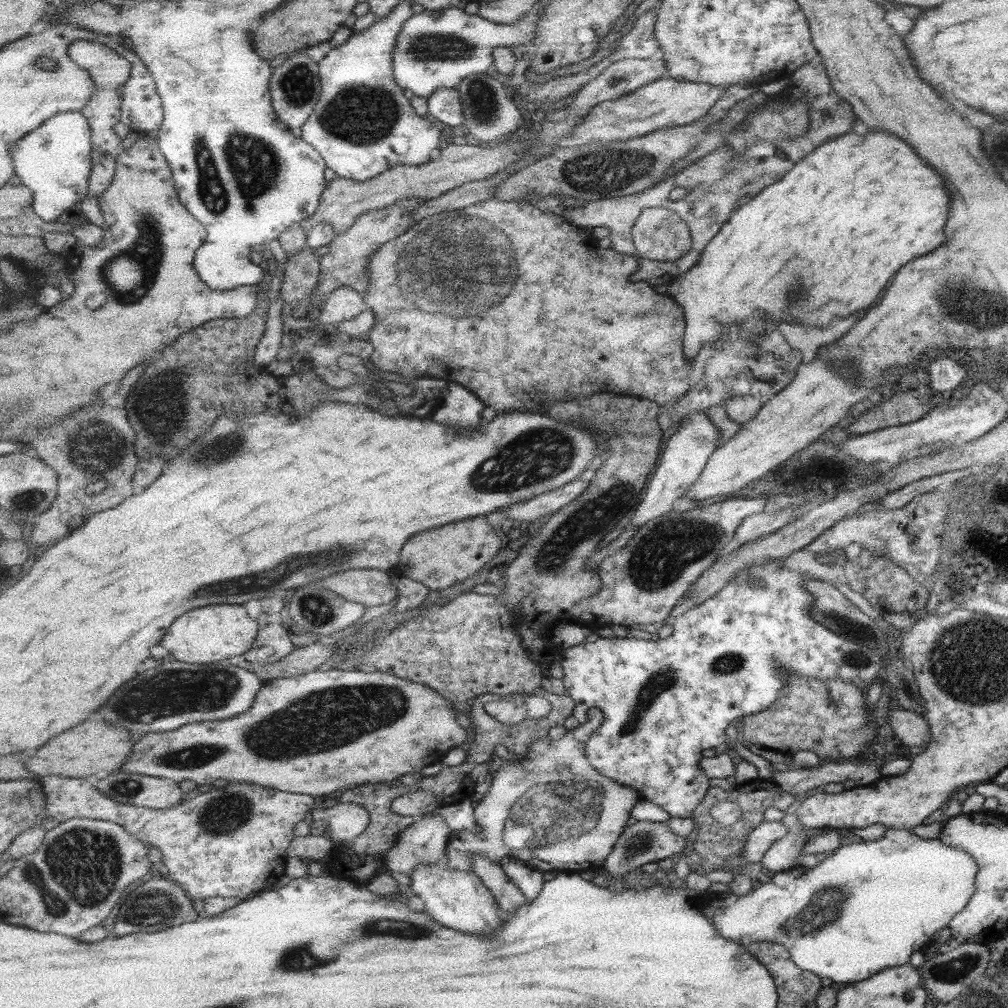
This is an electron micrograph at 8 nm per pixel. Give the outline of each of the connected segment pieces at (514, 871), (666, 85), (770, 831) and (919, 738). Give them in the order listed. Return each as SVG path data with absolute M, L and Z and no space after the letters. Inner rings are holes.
M505 856L503 860L499 860L498 863L511 882L523 891L525 898L527 898L525 901L528 904L537 900L546 884L545 878L543 878L543 871L527 866L520 859L513 859L508 856Z
M670 77L659 79L627 93L624 97L601 102L563 137L557 147L575 148L592 142L631 140L660 128L691 125L711 113L714 104L723 96L724 90L725 87L708 83L679 81Z
M764 820L753 829L747 837L741 852L738 854L741 864L744 862L759 863L763 853L775 840L787 834L785 826L780 822L765 822Z
M891 708L888 713L889 726L893 734L906 746L921 746L930 738L926 720L907 709Z

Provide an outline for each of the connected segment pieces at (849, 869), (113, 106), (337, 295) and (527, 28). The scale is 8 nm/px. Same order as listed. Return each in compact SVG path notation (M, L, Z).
M885 828L882 837L874 841L861 841L859 843L849 843L847 845L839 845L837 851L820 860L815 867L809 868L803 865L795 864L795 866L786 871L777 872L771 875L771 880L764 884L755 884L747 893L735 896L729 893L725 898L719 897L715 892L701 892L698 898L698 904L703 914L706 914L711 922L718 928L723 938L731 942L737 942L740 945L746 945L749 942L759 942L761 940L771 941L780 944L786 948L788 956L801 970L809 971L821 978L829 978L832 982L857 982L870 977L872 974L883 970L885 967L904 965L908 962L912 952L923 952L925 948L932 942L930 936L933 932L941 928L945 928L947 923L957 914L970 899L975 890L974 878L977 872L977 865L971 856L953 850L949 846L939 844L938 839L923 839L919 836L909 833L907 829Z
M81 39L76 40L69 47L69 58L77 66L87 70L95 84L94 96L82 112L87 116L92 130L94 168L90 176L89 194L101 198L113 183L116 175L117 157L120 155L119 148L121 148L122 138L115 135L115 124L121 122L123 86L131 78L132 65L109 46L97 41Z
M343 285L330 292L323 306L321 320L331 325L349 322L367 309L362 294L354 287Z
M451 7L441 10L426 9L414 14L403 25L398 36L398 44L393 51L393 70L395 80L403 89L410 89L415 95L428 99L437 89L457 88L461 82L471 74L484 74L489 66L494 64L494 52L497 46L505 46L517 50L523 45L533 43L536 37L536 26L540 19L540 12L528 12L523 20L516 24L503 24L483 18L479 14L467 14L464 9Z

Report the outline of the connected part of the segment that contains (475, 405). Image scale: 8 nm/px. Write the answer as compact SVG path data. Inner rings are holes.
M457 380L448 382L449 393L444 401L433 411L432 417L441 424L450 424L454 428L478 428L483 422L481 412L485 404L466 386L457 384Z

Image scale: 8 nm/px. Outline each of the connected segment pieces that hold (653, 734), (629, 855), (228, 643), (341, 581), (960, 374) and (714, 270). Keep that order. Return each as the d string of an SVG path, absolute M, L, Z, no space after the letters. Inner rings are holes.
M781 562L769 563L769 565L751 565L743 570L737 571L735 577L723 587L723 590L717 596L709 598L700 605L694 606L691 610L676 618L672 625L673 633L665 639L645 640L637 638L619 638L619 637L601 637L591 643L581 643L571 648L563 650L561 654L561 664L563 666L565 677L562 679L566 690L575 701L574 713L572 714L579 723L588 720L590 709L602 709L605 718L599 730L587 741L586 755L590 763L605 777L615 779L617 782L629 785L638 790L640 798L661 805L671 814L673 818L680 819L691 818L699 805L705 800L709 786L709 777L700 767L700 760L703 758L703 750L714 748L723 744L723 730L727 728L727 722L739 716L747 716L761 712L767 706L773 704L777 694L782 693L782 689L787 684L787 676L803 676L803 678L813 678L819 682L825 680L841 680L841 682L851 682L851 684L869 683L873 679L881 678L881 668L884 666L884 660L877 649L869 648L865 645L858 645L847 641L839 635L827 630L817 621L809 617L809 608L813 608L813 600L816 596L809 594L802 586L805 582L817 582L819 579L812 578L809 575L799 574L793 571L783 570Z
M637 821L632 825L625 826L625 830L621 832L613 852L609 854L603 866L601 866L602 871L599 871L597 874L594 871L592 882L597 886L609 888L609 878L611 876L622 878L622 876L631 874L633 870L644 864L656 863L665 857L674 858L685 850L685 846L687 846L685 837L675 834L667 824L663 822Z
M243 605L205 606L199 610L191 610L191 614L183 614L183 618L175 620L175 626L171 626L167 638L163 638L163 646L167 646L171 654L183 662L194 664L226 662L230 658L249 652L259 631L259 624L247 615Z
M359 569L339 572L321 579L325 589L365 607L389 604L397 598L397 586L389 579L387 571Z
M945 356L930 359L928 374L930 378L930 388L936 394L937 398L955 393L955 391L968 380L963 361L953 361Z
M871 132L863 138L845 134L845 136L839 136L831 142L817 146L811 154L807 154L805 158L800 158L775 184L768 185L767 190L761 190L757 196L751 196L748 202L749 206L744 203L730 213L731 216L723 223L721 230L705 247L701 260L691 270L674 277L667 288L666 294L673 297L683 307L686 314L684 351L688 360L693 360L699 356L705 342L713 343L717 340L723 340L723 334L727 333L729 328L737 329L739 334L749 340L756 338L758 334L763 333L764 328L755 324L755 328L745 330L741 324L749 318L757 318L757 320L763 318L763 312L767 312L779 320L785 320L785 322L801 322L801 324L805 324L803 328L811 328L809 324L827 324L827 322L831 322L833 316L845 318L845 316L857 312L859 308L867 308L871 302L878 300L879 292L884 290L888 284L888 278L895 274L895 270L899 266L913 260L915 256L923 256L925 252L937 248L943 242L943 224L947 218L947 192L943 188L943 180L933 172L933 168L923 164L905 142L901 142L899 138L895 138L891 134L879 134L879 132ZM791 184L793 184L793 188L799 186L803 192L795 192L791 188ZM719 325L722 325L721 332L717 330Z

